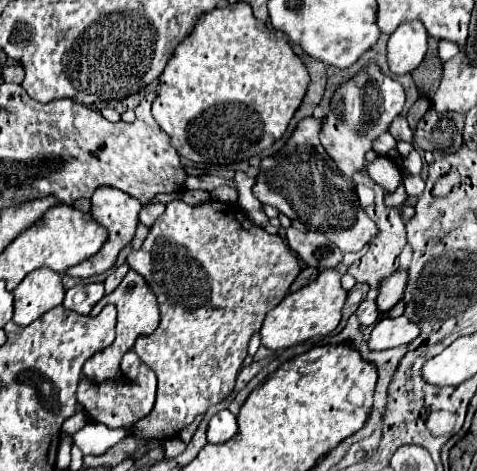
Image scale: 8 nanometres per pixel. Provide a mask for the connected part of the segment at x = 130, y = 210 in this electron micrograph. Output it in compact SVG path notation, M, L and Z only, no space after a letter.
M99 187L91 197L91 215L93 215L93 219L97 223L101 223L109 231L109 237L103 243L103 247L91 259L87 259L87 263L79 263L79 267L71 267L65 273L71 275L71 277L77 277L77 279L85 279L85 277L91 277L91 275L97 275L97 273L105 273L107 269L111 269L115 265L115 261L117 261L119 251L135 235L135 227L139 223L139 219L137 219L139 211L141 211L141 203L135 197L123 193L123 191L115 189L115 187Z

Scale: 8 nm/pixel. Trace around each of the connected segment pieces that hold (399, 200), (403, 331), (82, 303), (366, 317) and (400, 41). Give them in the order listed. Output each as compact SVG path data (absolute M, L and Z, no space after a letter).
M401 183L395 193L385 195L385 205L387 205L387 207L399 207L399 205L405 203L405 199L407 199L407 193L405 193L405 187L403 187L403 183Z
M401 315L397 319L383 317L373 327L367 343L369 343L369 349L379 351L379 349L391 349L391 347L407 345L417 335L419 335L419 327L415 327L415 323L409 321L405 315Z
M91 283L91 285L75 285L65 293L63 307L71 309L79 315L89 315L93 305L103 297L103 283Z
M365 299L359 309L355 311L359 323L365 327L365 325L373 325L377 319L379 319L379 309L377 309L377 303L371 301L371 299Z
M419 21L401 23L387 43L387 63L395 75L415 71L427 53L427 31Z

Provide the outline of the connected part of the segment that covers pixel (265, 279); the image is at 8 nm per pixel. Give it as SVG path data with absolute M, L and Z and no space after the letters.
M179 199L171 201L165 209L165 213L153 223L145 243L137 249L137 251L131 251L131 255L127 257L127 263L131 265L131 269L135 269L139 275L143 275L149 283L149 287L155 291L157 295L157 301L159 301L159 311L161 311L161 323L159 327L155 329L155 333L151 335L143 335L141 339L135 341L135 347L133 351L137 353L137 357L155 371L157 379L159 379L159 389L157 389L157 401L155 401L155 407L153 411L139 419L137 423L133 423L133 431L131 431L131 437L137 439L137 441L165 441L165 437L175 437L179 435L187 425L193 423L193 419L197 415L205 415L205 411L223 401L227 395L231 395L233 387L235 387L235 379L241 371L241 365L243 365L243 359L247 357L247 345L249 345L249 339L255 331L261 329L261 323L265 319L265 315L277 307L277 303L287 295L289 291L289 285L295 281L295 277L299 275L301 271L301 265L299 265L299 259L291 253L291 249L287 247L287 243L279 237L279 235L269 235L263 227L255 225L251 219L247 219L247 215L243 213L243 209L237 205L237 203L219 203L219 201L205 201L201 205L187 205Z

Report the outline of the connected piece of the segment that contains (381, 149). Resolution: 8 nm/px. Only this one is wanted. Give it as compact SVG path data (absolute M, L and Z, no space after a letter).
M383 133L381 139L375 141L373 151L375 151L377 155L387 155L387 153L389 153L391 149L395 149L395 147L397 147L397 141L391 137L391 133Z

